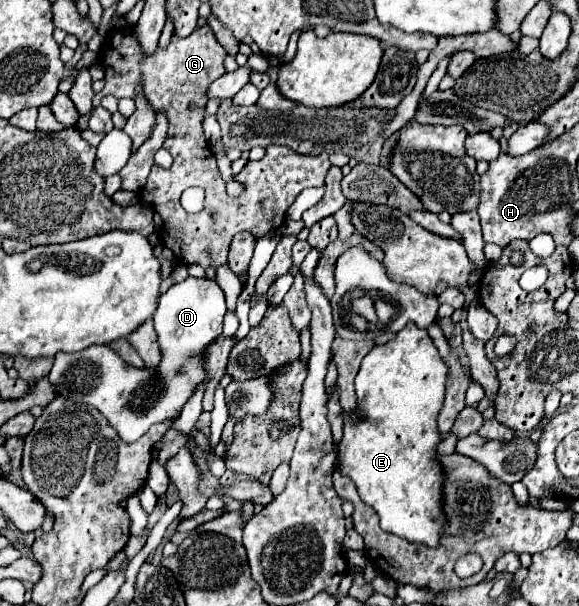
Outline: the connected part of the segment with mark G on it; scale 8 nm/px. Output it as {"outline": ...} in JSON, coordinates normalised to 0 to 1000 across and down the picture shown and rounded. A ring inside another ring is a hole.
{"outline":[[[361,41],[337,48],[326,61],[295,61],[295,71],[285,81],[271,81],[264,91],[250,94],[230,61],[226,48],[199,48],[185,58],[174,78],[174,104],[181,114],[181,147],[166,153],[159,163],[159,180],[147,193],[136,193],[133,213],[150,213],[150,196],[161,182],[173,173],[178,157],[230,160],[233,137],[247,134],[247,150],[268,183],[285,183],[292,190],[292,219],[282,243],[299,259],[299,276],[288,282],[264,272],[250,309],[244,312],[244,328],[250,335],[268,338],[282,361],[275,394],[299,421],[316,434],[344,434],[351,441],[378,441],[392,431],[392,408],[406,384],[430,381],[440,391],[454,391],[458,384],[489,371],[492,351],[513,322],[530,309],[558,309],[561,289],[568,282],[568,259],[551,256],[520,256],[499,243],[465,239],[461,252],[447,266],[430,266],[427,276],[406,292],[423,305],[423,315],[413,325],[396,325],[389,315],[389,302],[378,292],[375,266],[364,246],[351,229],[351,183],[358,173],[354,150],[358,144],[389,120],[385,97],[389,81],[375,71]],[[323,309],[351,309],[354,312],[354,345],[326,355],[309,328]]]}

